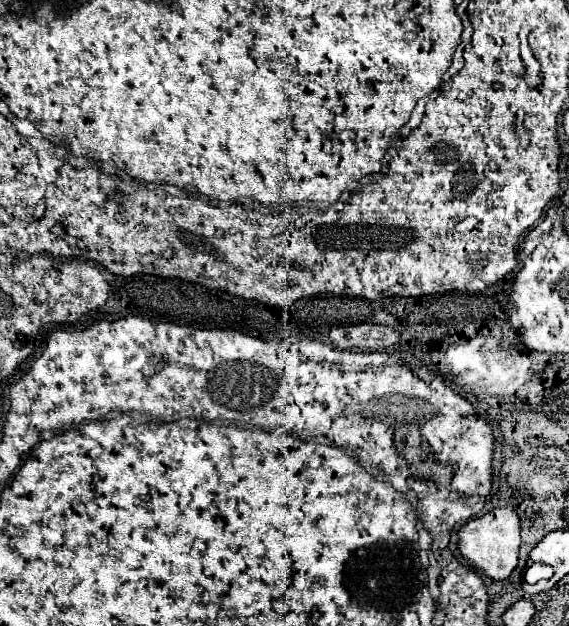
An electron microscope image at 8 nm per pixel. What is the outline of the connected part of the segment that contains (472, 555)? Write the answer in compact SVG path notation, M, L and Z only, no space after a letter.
M511 505L497 507L459 529L459 553L493 581L509 579L509 575L519 563L519 545L521 545L521 519L515 507Z

